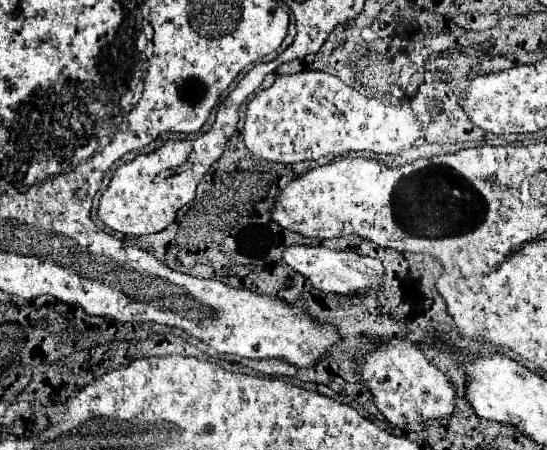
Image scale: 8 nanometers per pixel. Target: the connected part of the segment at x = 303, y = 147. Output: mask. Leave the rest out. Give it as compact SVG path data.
M301 71L293 75L279 75L273 87L255 95L247 105L247 121L243 139L251 153L275 163L299 163L307 159L335 159L349 151L371 151L377 155L397 155L415 143L419 123L409 105L385 105L369 99L345 85L341 79L323 71Z

